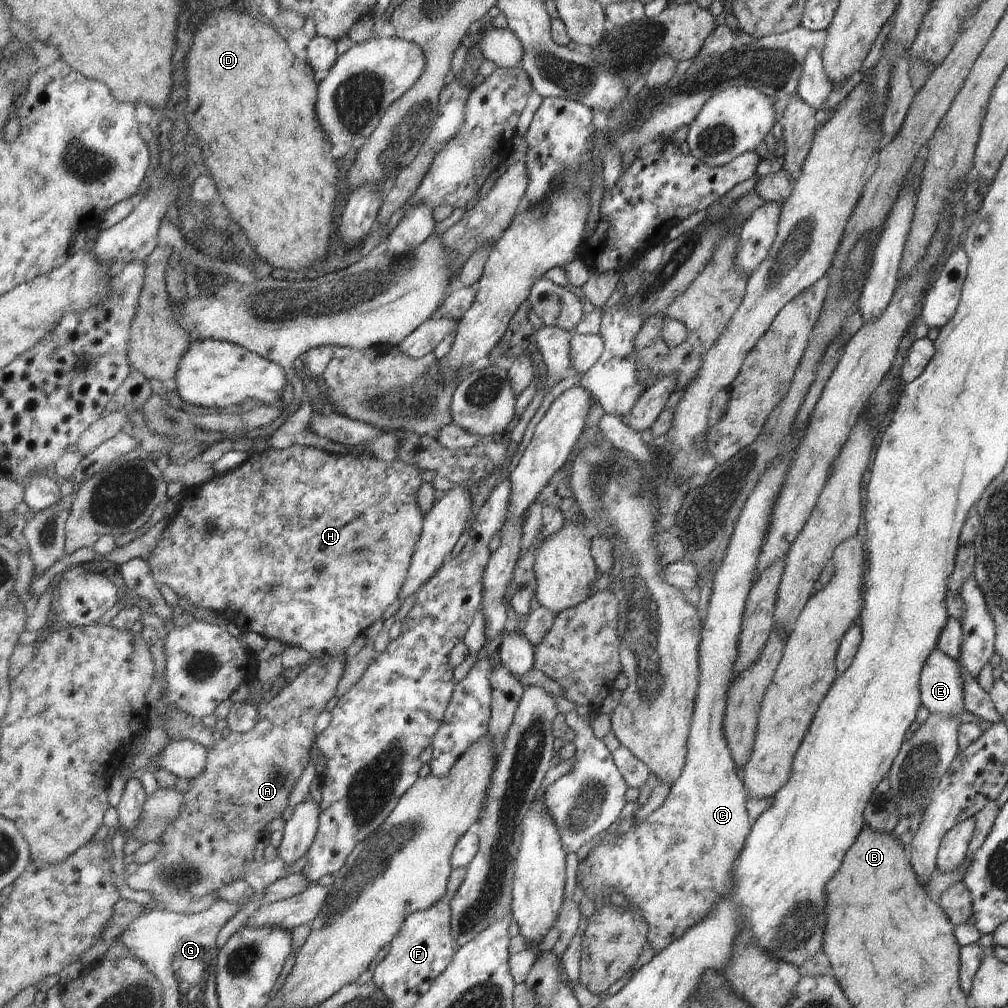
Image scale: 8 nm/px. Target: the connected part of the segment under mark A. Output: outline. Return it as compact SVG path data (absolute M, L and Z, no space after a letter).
M333 660L329 664L311 663L286 685L269 702L256 704L259 709L259 724L249 732L232 732L220 740L207 754L207 766L203 775L189 780L189 790L184 793L185 806L167 828L161 838L161 852L155 860L137 866L135 873L125 877L125 883L135 892L145 891L165 910L199 914L209 910L217 898L217 890L225 884L245 880L247 862L253 862L255 844L266 840L265 825L282 818L283 810L289 806L289 794L295 788L297 780L303 776L309 758L311 746L316 745L315 718L327 708L337 692L337 684L342 681L345 661Z

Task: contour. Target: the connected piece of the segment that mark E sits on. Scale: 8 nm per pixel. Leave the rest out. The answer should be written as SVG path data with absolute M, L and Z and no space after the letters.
M933 648L931 654L928 654L923 666L921 666L918 679L920 705L927 708L928 714L939 714L939 716L953 718L953 716L965 711L965 706L963 706L963 687L961 686L959 666L957 666L956 660L949 658L941 650Z

